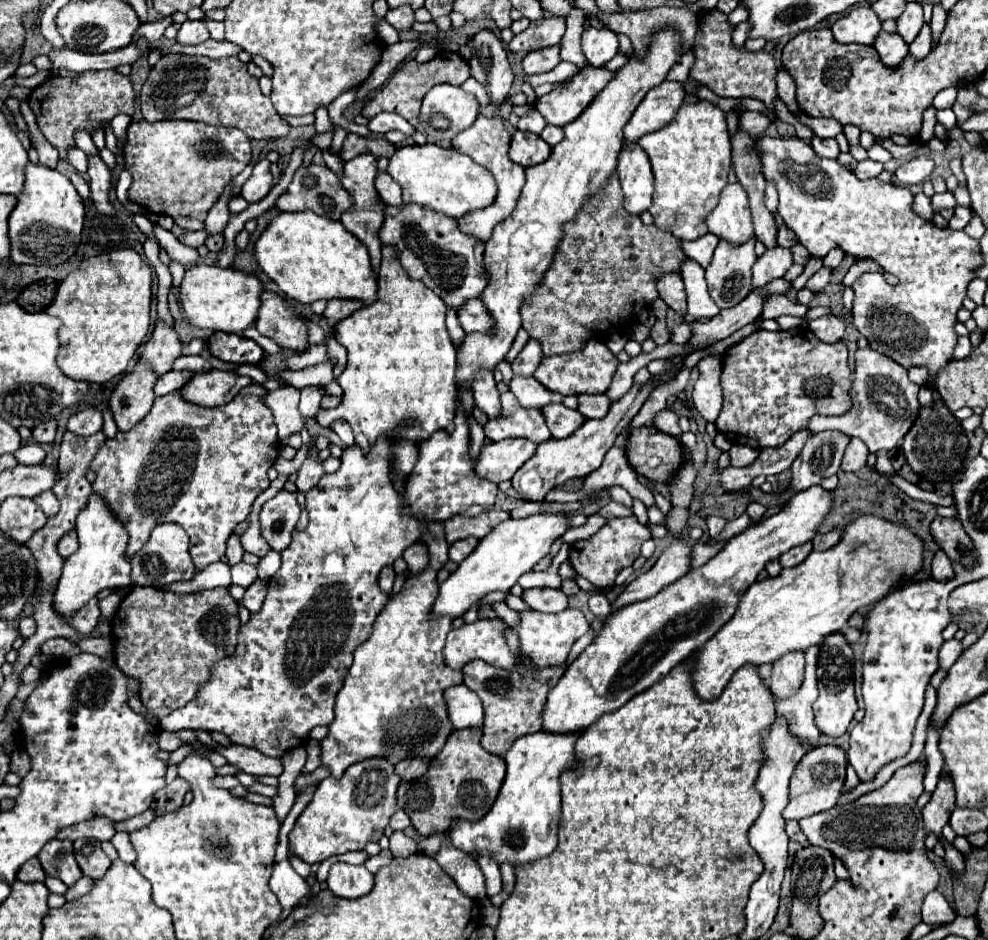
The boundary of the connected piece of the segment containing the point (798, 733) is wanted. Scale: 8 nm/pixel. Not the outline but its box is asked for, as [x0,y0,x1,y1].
[777,643,821,745]

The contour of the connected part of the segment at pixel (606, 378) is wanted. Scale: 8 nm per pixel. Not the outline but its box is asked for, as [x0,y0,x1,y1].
[533,339,619,395]

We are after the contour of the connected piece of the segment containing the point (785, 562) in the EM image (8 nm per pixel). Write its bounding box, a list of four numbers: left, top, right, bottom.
[779,541,813,567]

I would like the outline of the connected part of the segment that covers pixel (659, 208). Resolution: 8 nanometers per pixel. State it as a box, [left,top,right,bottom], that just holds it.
[639,101,731,239]

